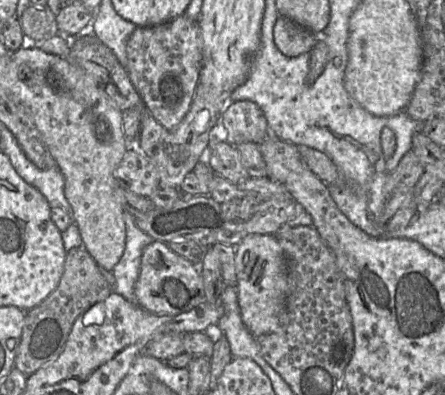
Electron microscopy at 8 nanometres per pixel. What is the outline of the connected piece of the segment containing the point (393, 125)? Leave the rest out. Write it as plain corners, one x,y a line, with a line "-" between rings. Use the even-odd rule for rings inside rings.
405,110
388,117
387,124
383,125
382,128
390,128
396,139
394,152
392,156
386,160
386,170
388,173
391,173
401,158
411,150
413,135
420,128
417,122
407,115

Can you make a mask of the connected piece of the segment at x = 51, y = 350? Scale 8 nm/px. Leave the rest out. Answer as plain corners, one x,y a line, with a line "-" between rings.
83,245
69,250
56,289
40,304
26,312
14,367
30,376
56,360
63,351
76,319
96,303
104,301
112,292
100,267

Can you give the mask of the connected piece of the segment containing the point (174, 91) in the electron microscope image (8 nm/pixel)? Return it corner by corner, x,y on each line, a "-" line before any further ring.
182,14
154,26
137,26
126,45
126,70
147,109
168,131
177,127
190,109
202,68
198,20

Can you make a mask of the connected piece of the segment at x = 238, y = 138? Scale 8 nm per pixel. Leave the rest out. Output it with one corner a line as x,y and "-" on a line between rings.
250,100
233,101
223,112
222,120
227,130
226,142
234,146
245,142
259,144
270,134
264,112

